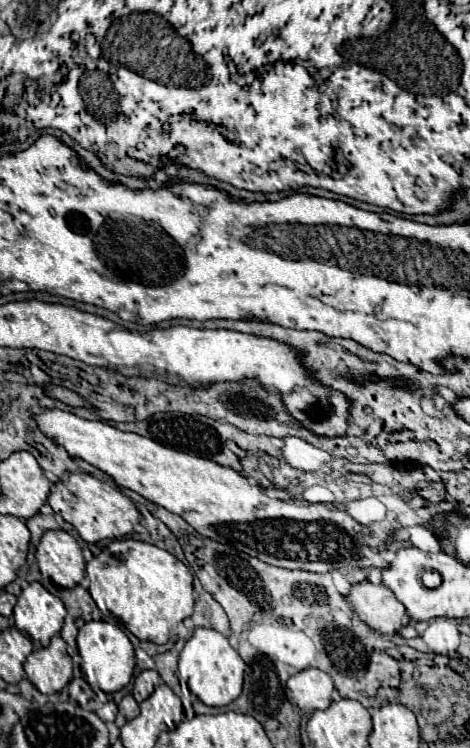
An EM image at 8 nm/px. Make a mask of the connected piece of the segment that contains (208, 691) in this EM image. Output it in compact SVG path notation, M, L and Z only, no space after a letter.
M197 627L191 635L191 639L185 643L179 665L187 667L187 685L191 693L195 693L205 705L209 707L223 707L235 701L243 687L245 661L239 657L239 653L229 645L227 637L205 627Z

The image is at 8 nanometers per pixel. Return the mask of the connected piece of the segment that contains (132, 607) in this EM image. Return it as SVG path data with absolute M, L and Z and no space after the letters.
M113 539L113 541L109 541L105 547L101 547L101 553L99 553L99 555L95 555L91 561L87 561L85 573L87 573L89 581L91 581L91 583L89 583L89 593L91 593L93 601L95 601L99 607L103 607L103 603L105 603L107 611L109 611L111 615L115 615L139 641L167 643L169 637L171 637L171 629L173 629L177 623L181 623L185 617L191 617L191 615L193 615L193 575L191 575L191 571L187 569L187 565L185 565L181 559L177 559L177 557L171 555L169 551L159 549L159 547L151 545L151 543L143 543L143 541L135 541L135 539Z

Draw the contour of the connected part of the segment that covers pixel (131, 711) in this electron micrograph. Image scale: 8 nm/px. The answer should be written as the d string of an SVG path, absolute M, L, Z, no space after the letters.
M127 695L127 697L123 697L123 701L119 703L119 713L117 713L115 725L117 725L117 727L123 727L127 721L135 719L137 715L139 715L139 705L137 705L137 701L133 699L133 695Z

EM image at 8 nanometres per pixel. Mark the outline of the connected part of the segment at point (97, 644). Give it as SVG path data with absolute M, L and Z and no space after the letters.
M89 621L79 629L77 647L82 659L82 672L92 688L100 688L110 694L119 691L131 681L135 669L135 653L129 637L121 627L107 621Z

